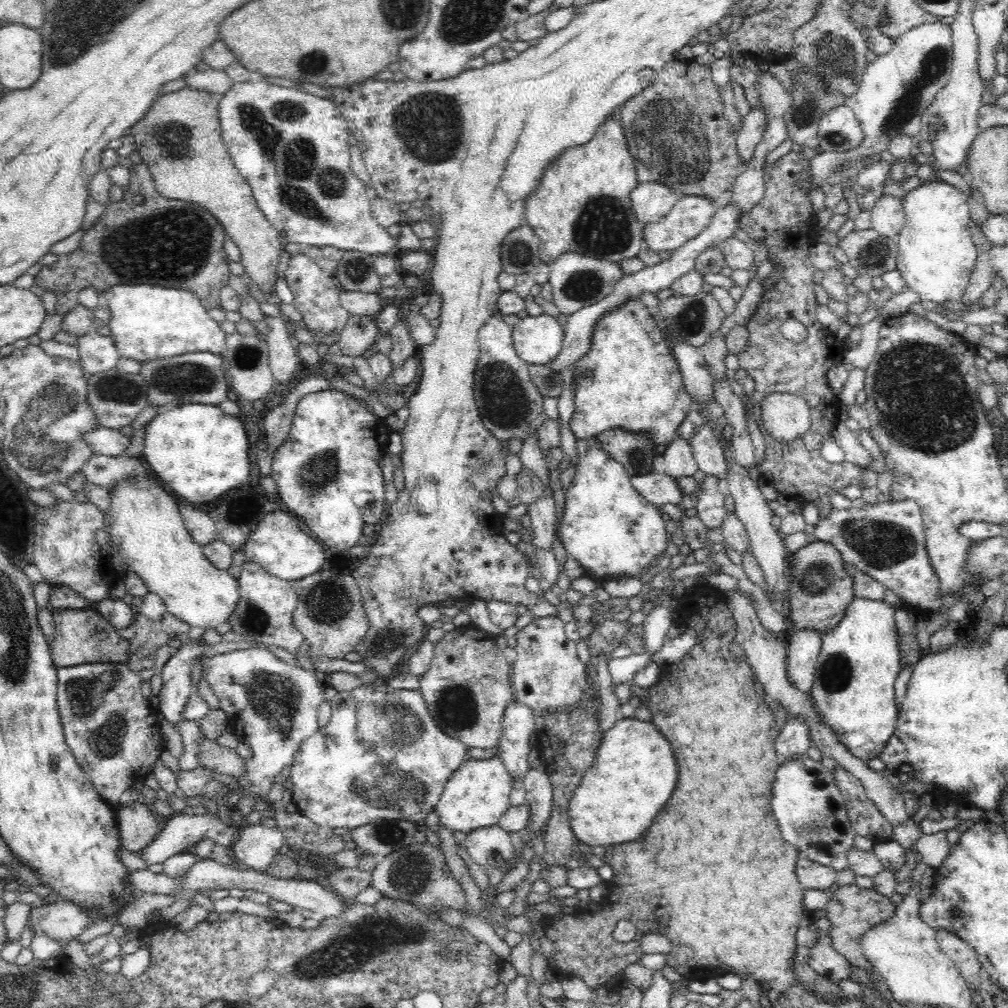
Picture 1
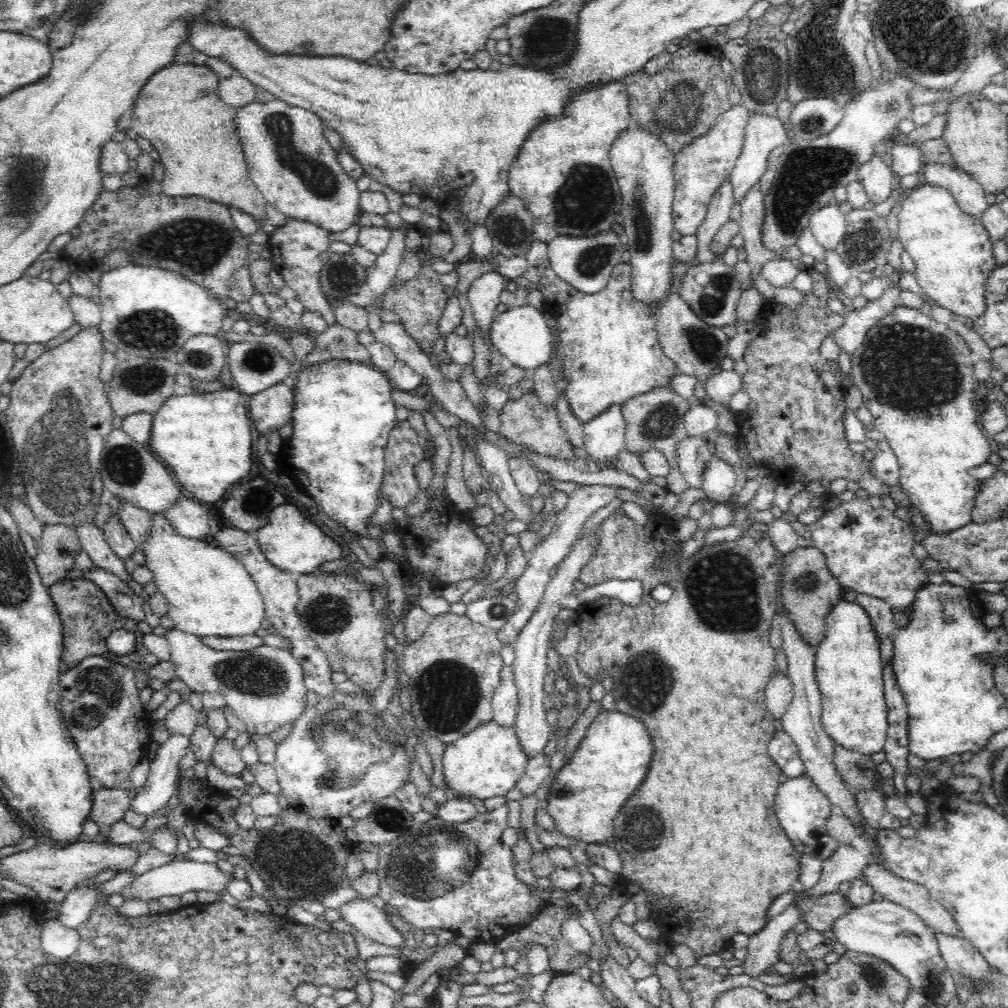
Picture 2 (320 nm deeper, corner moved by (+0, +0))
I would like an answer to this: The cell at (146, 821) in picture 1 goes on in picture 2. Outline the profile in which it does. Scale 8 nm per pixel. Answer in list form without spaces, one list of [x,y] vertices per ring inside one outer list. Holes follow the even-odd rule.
[[[122,788],[93,789],[92,796],[89,818],[99,826],[102,835],[109,837],[110,827],[122,820],[127,810],[131,810],[131,796]]]

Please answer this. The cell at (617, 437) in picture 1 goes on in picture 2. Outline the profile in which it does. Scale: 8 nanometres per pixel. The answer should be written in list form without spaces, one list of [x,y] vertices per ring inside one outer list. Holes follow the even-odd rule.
[[[658,387],[627,400],[621,406],[626,421],[625,448],[636,456],[640,451],[656,448],[666,455],[668,462],[675,469],[677,444],[687,435],[683,416],[693,403],[694,400],[685,400],[670,387]]]

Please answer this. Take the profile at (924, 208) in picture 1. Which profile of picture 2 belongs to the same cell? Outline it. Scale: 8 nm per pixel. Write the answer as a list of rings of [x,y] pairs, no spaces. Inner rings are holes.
[[[920,183],[903,195],[898,214],[899,240],[904,250],[911,256],[915,266],[915,276],[921,292],[934,300],[942,308],[951,310],[953,315],[978,318],[986,310],[985,282],[996,268],[993,242],[979,218],[963,212],[956,199],[942,186]]]

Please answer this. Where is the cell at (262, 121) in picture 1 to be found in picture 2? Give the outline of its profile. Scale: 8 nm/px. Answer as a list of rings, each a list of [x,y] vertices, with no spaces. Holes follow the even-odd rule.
[[[274,98],[271,102],[252,102],[237,110],[236,133],[240,138],[249,175],[266,197],[268,204],[274,206],[286,217],[316,224],[319,228],[332,232],[342,232],[354,224],[359,224],[362,216],[359,205],[360,190],[356,179],[348,176],[338,162],[338,153],[324,137],[323,121],[312,111]]]

